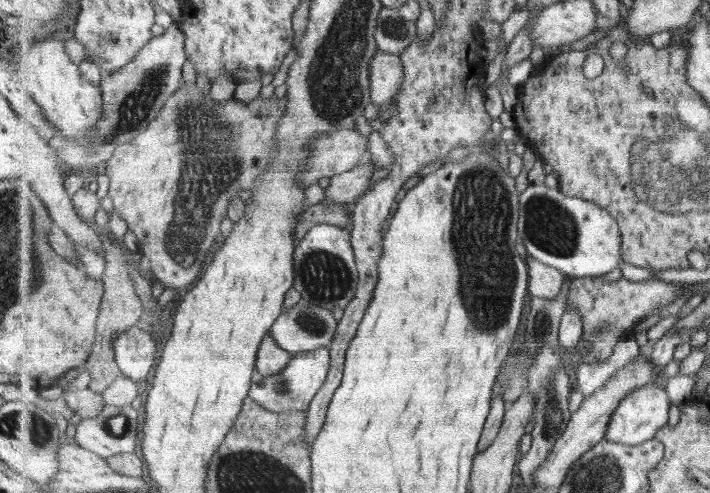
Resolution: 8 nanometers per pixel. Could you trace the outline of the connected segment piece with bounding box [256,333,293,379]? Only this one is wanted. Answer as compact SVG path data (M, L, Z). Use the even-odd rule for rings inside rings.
M269 333L262 342L258 352L257 371L261 374L262 379L271 379L275 374L279 374L286 369L293 354L283 350L275 342L275 338Z

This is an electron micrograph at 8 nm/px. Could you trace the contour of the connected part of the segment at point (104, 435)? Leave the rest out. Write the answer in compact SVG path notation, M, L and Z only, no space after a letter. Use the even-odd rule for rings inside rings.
M131 405L105 406L95 418L83 419L75 428L74 442L106 459L137 448L139 414Z

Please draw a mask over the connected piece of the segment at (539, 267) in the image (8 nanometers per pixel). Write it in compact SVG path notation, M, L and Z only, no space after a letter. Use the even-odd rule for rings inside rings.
M528 257L527 263L531 272L530 294L547 300L555 298L561 292L563 280L569 276L532 257Z

